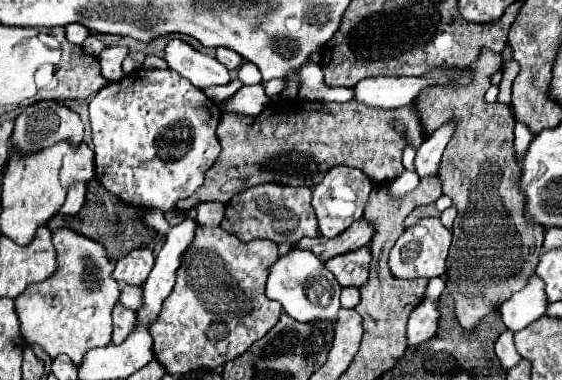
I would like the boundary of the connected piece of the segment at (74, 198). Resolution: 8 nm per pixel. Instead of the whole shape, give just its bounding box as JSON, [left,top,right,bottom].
[59,183,87,215]

